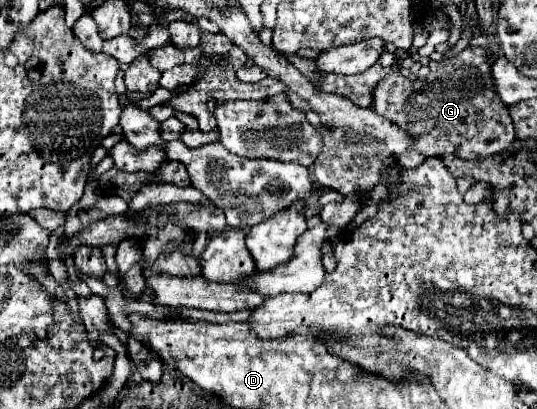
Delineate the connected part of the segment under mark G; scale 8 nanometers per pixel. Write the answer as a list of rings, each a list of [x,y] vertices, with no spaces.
[[[467,46],[461,54],[453,58],[445,58],[441,62],[431,60],[429,62],[429,76],[425,80],[409,80],[401,74],[385,76],[373,90],[373,110],[381,114],[383,118],[399,124],[407,132],[411,132],[417,138],[415,150],[423,152],[427,156],[443,156],[453,154],[461,160],[485,160],[493,154],[507,152],[517,134],[513,120],[509,116],[509,108],[497,100],[497,92],[493,92],[493,74],[491,74],[493,58],[485,48],[471,48]]]

